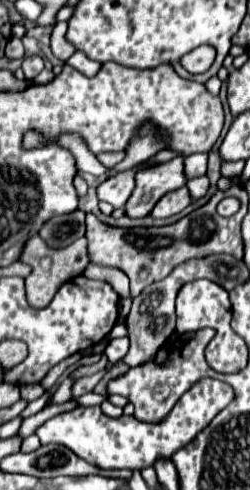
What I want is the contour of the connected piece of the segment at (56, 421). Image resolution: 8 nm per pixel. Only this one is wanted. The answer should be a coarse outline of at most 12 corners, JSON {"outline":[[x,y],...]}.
{"outline":[[195,383],[161,423],[77,407],[37,429],[101,469],[171,457],[233,401]]}

